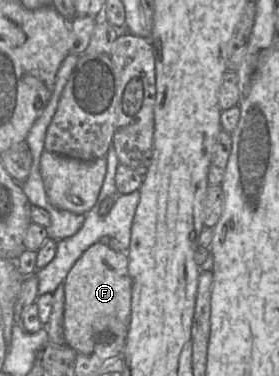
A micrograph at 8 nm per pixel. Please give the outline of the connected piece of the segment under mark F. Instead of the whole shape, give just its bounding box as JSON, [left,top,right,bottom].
[64,242,132,355]

